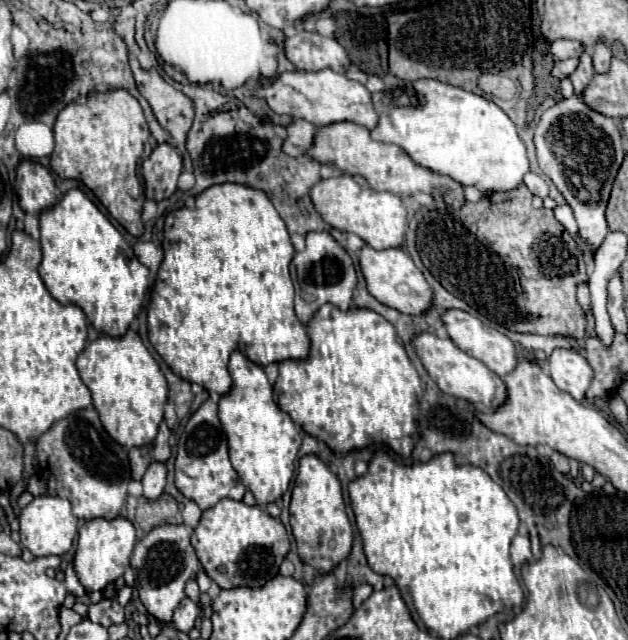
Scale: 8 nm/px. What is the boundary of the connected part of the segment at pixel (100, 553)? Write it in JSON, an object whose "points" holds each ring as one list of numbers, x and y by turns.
{"points":[[117,516,111,520,93,518,93,520,87,520,79,528,79,544,77,544,77,552,75,552,75,570,77,570,77,576,87,592,101,590,101,588,105,588,105,584,115,582,119,576,123,576,125,566,129,564,129,558,133,554,135,540,137,540,135,526,125,516]]}

